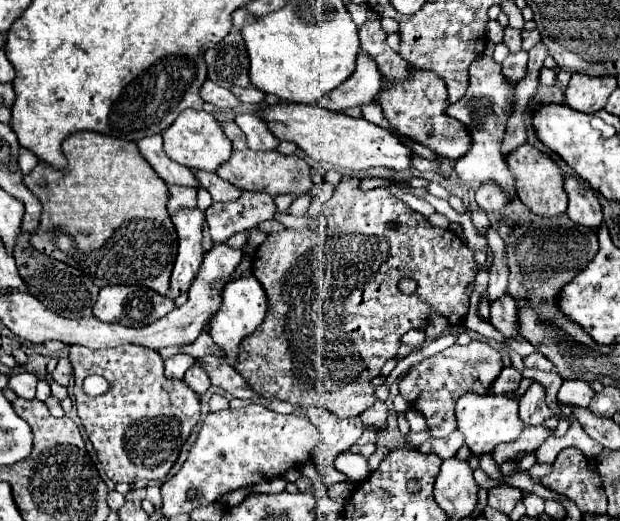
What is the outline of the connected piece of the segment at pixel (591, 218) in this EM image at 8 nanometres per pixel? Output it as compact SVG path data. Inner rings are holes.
M563 175L563 187L569 197L567 215L571 217L571 221L597 229L603 223L603 213L595 191L587 187L581 179L569 175Z

